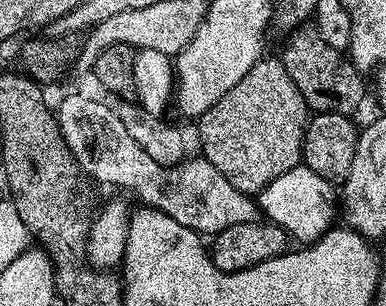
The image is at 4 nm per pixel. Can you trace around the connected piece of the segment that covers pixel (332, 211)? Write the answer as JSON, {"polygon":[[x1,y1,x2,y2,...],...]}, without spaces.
{"polygon":[[300,164,293,170,281,174,280,178,275,178,269,186,256,195,255,201,260,213,270,223,285,229,294,241,297,240,296,243,306,246,319,240,331,227,334,227,339,212,339,202,333,188,332,181,321,178,306,165]]}

